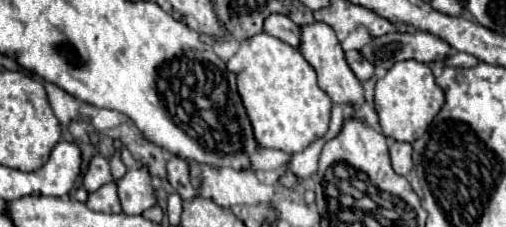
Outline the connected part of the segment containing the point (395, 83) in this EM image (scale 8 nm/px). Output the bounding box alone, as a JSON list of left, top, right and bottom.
[375,61,443,143]

